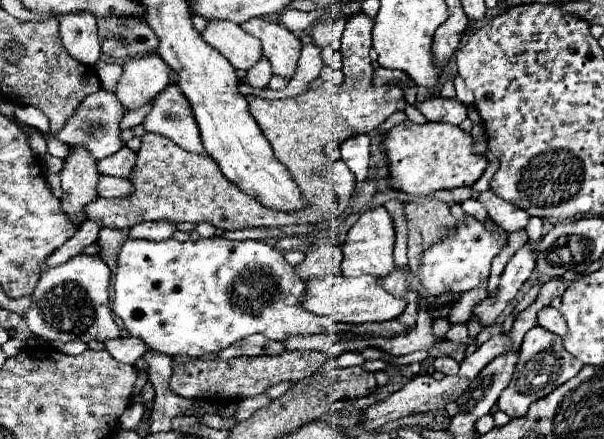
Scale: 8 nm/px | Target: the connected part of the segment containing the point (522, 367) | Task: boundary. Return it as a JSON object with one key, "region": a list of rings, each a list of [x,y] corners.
{"region":[[[533,326],[525,334],[525,340],[521,344],[521,356],[519,356],[519,362],[517,362],[517,368],[515,368],[515,376],[513,376],[511,384],[501,392],[497,406],[509,418],[527,416],[529,406],[533,402],[537,402],[537,398],[545,398],[547,394],[551,394],[555,388],[559,388],[569,378],[579,374],[581,368],[583,368],[583,364],[563,350],[561,336],[551,334],[549,330],[543,330],[541,326]]]}

